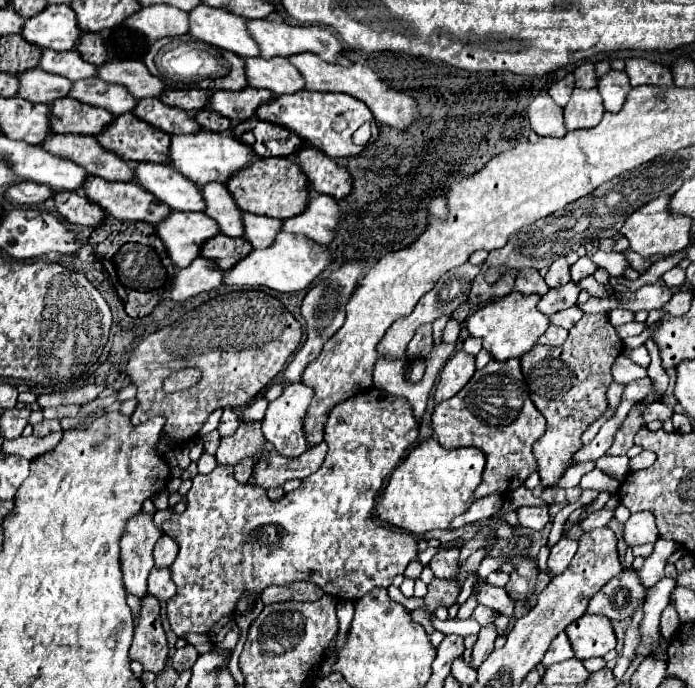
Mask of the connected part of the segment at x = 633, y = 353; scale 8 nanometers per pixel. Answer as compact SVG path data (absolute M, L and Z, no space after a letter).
M640 345L640 347L636 347L636 349L626 351L626 355L628 355L634 363L638 363L638 365L642 365L642 367L647 368L650 364L650 357L648 357L648 351L646 351L646 347L644 347L644 345Z

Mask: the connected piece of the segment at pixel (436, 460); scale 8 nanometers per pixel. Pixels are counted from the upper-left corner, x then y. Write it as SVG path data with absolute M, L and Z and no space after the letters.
M434 437L416 445L410 455L396 467L382 499L376 503L376 513L408 533L424 535L432 529L448 529L452 519L468 511L474 501L474 489L482 481L486 457L478 447L446 449Z

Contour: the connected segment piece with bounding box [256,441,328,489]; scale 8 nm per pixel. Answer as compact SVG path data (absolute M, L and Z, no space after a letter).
M322 441L318 447L308 449L304 455L296 459L286 459L272 451L264 461L256 463L256 485L270 489L280 487L290 479L304 479L318 471L318 467L326 459L326 441Z

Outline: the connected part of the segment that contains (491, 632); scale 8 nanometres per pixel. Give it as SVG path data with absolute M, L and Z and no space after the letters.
M494 623L484 625L484 627L480 629L478 641L476 641L476 645L472 647L472 663L474 663L474 667L480 667L482 661L492 653L492 649L494 649L494 639L496 639L496 637L498 637L498 633L496 633L496 625L494 625Z

